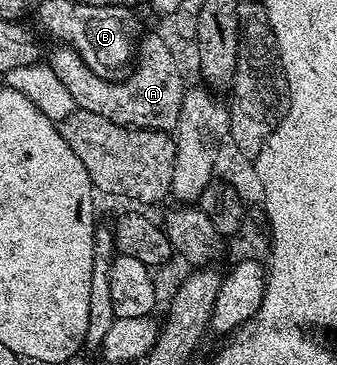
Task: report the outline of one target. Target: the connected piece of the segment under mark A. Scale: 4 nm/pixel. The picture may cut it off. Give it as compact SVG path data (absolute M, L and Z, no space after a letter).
M150 32L150 34L145 33L143 37L141 37L138 43L138 61L135 63L136 71L133 72L129 78L124 78L121 82L112 82L116 80L109 80L103 74L96 74L86 65L83 60L81 60L80 55L76 53L75 50L71 48L56 48L60 50L56 50L52 54L52 58L50 58L50 65L52 68L52 73L57 76L57 79L62 82L62 88L66 92L70 92L70 96L73 97L75 105L79 107L81 110L85 110L86 112L98 112L98 116L106 116L106 120L110 120L114 124L118 124L119 126L130 126L138 130L163 130L165 132L172 132L176 129L176 121L178 120L178 116L180 115L180 109L182 108L182 100L184 99L184 92L186 89L186 83L184 83L184 78L186 78L185 71L178 71L177 63L173 59L173 55L170 53L169 49L166 48L166 43L162 40L162 36L157 34L157 32Z

